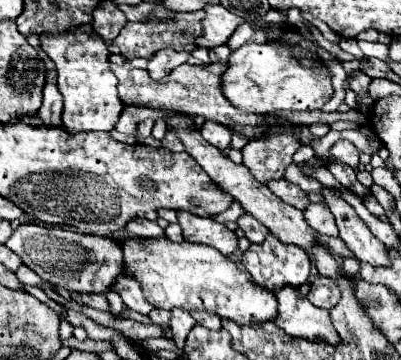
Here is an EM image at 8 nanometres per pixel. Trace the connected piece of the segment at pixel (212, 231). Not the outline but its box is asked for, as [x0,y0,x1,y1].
[177,213,237,255]

